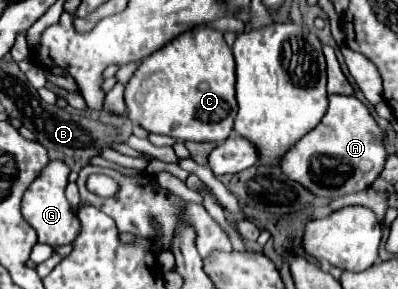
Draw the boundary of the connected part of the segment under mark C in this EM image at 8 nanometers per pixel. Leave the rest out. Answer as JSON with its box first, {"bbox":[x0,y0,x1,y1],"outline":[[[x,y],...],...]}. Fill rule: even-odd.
{"bbox":[126,24,238,142],"outline":[[[206,24],[196,26],[140,62],[126,84],[128,118],[148,132],[166,134],[182,142],[224,142],[238,112],[234,82],[234,58],[222,32]]]}

